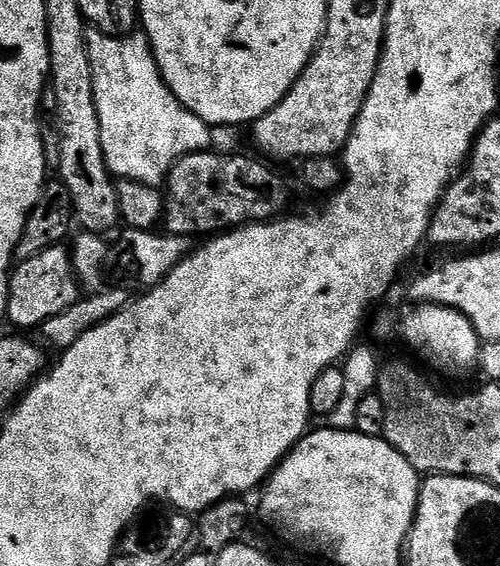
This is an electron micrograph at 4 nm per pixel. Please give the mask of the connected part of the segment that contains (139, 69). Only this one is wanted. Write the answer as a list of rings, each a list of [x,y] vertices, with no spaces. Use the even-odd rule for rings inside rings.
[[[91,31],[87,34],[87,50],[89,51],[89,63],[93,67],[93,95],[95,96],[95,102],[97,103],[97,119],[101,123],[101,147],[105,151],[105,163],[109,167],[109,171],[116,178],[159,187],[166,182],[167,177],[171,174],[171,168],[185,155],[189,155],[190,153],[201,153],[212,148],[212,126],[201,120],[193,111],[186,109],[185,106],[171,94],[171,88],[165,84],[161,71],[157,67],[157,59],[153,55],[151,44],[147,42],[146,33],[135,31],[126,37],[110,37],[109,35],[105,35],[98,31]]]

